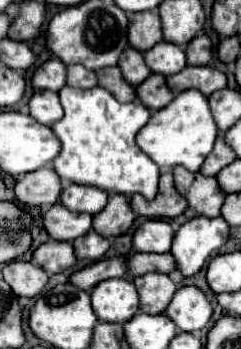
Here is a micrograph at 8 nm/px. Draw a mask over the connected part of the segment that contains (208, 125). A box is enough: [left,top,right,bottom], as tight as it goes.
[135,90,217,172]

